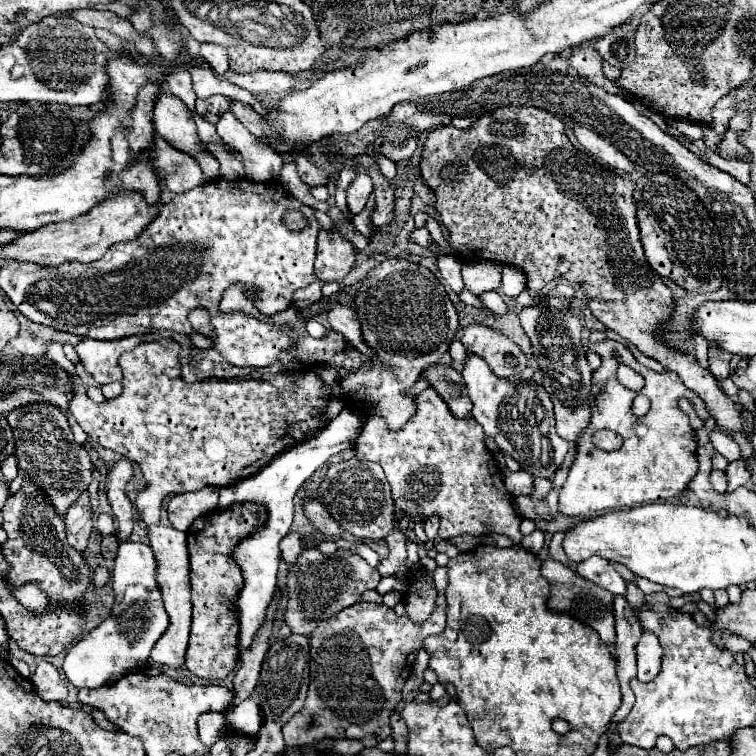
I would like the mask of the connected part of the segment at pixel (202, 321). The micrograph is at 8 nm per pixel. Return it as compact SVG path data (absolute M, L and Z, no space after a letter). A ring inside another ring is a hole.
M198 307L198 309L192 309L188 313L188 319L192 321L194 329L198 329L200 333L206 333L206 335L214 335L214 329L212 329L212 319L210 319L210 313L204 309L204 307Z

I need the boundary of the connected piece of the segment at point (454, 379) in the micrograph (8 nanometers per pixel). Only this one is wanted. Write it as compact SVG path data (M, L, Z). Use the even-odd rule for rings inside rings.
M438 363L438 365L430 365L430 369L426 369L426 373L422 373L422 377L426 377L430 381L430 385L442 395L442 399L448 403L450 411L456 417L470 415L472 401L466 395L466 385L458 371L454 371L450 365Z

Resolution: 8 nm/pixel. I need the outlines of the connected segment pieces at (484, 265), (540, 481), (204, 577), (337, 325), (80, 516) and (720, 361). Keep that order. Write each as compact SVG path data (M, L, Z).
M480 261L472 265L470 263L462 265L464 287L474 295L480 295L484 291L498 291L500 273L502 273L502 265L498 261Z
M534 477L534 491L532 491L532 499L536 499L536 501L546 499L546 495L548 495L550 489L552 489L552 481L550 481L550 479Z
M234 505L226 511L214 511L208 513L206 517L198 519L190 529L188 529L188 551L190 551L190 583L192 583L192 631L190 631L190 645L186 653L186 667L200 679L206 681L220 681L224 679L230 671L236 669L238 663L238 649L236 649L236 635L238 635L238 623L236 623L236 613L232 611L232 605L236 601L238 591L242 589L242 573L230 561L232 547L248 537L256 527L260 527L260 515L256 513L258 505Z
M334 303L334 307L330 307L326 311L328 315L328 323L330 323L330 329L342 333L358 351L366 353L366 355L372 355L370 347L366 347L364 339L362 339L362 333L360 333L360 321L356 317L356 313L352 311L352 307L348 305L342 305L342 303Z
M84 491L68 507L68 513L66 513L66 535L70 545L78 551L86 551L86 543L92 529L94 525L92 525L92 511L88 507L88 491Z
M716 343L710 345L708 349L708 359L710 359L710 371L714 373L714 377L718 381L726 379L730 375L730 353L724 351L724 349L718 349Z

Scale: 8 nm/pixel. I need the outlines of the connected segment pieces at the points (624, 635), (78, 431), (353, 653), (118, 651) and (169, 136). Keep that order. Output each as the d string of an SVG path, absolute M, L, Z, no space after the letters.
M614 595L614 617L616 617L616 643L614 655L618 663L618 681L622 687L622 705L612 717L612 735L610 741L620 743L616 733L616 723L626 717L634 705L634 693L630 689L630 679L636 675L636 643L642 635L638 619L634 617L632 607L622 595Z
M66 411L65 414L67 416L68 423L70 425L71 429L72 429L72 432L73 432L73 435L74 435L74 440L79 444L83 444L84 442L86 442L87 435L83 431L83 429L80 427L80 425L78 425L74 416L70 413L70 411Z
M436 567L432 577L438 589L436 609L422 625L414 625L406 615L396 615L396 611L384 603L360 601L322 621L314 629L310 637L308 699L302 711L282 727L288 747L312 745L322 737L364 739L364 725L370 725L370 735L380 729L380 741L392 733L390 715L402 699L404 683L414 669L414 659L422 649L422 641L442 633L446 627L444 591L448 585L448 567Z
M132 541L120 543L112 571L112 613L84 639L70 647L64 657L64 673L74 687L96 689L102 685L112 685L126 673L136 671L148 663L154 643L168 629L168 613L162 603L162 589L156 581L156 571L158 561L150 545Z
M160 91L154 103L154 127L172 147L196 157L208 181L216 179L220 163L212 155L204 153L196 133L194 115L184 105L184 101L166 91Z

